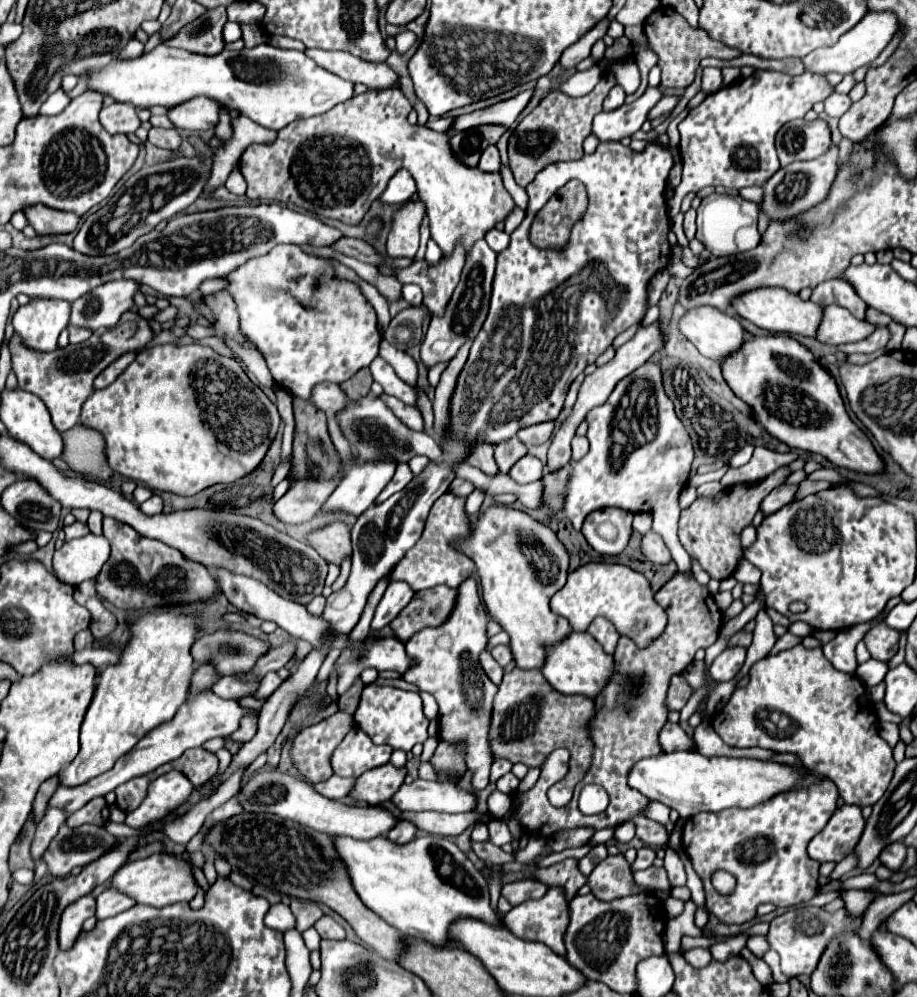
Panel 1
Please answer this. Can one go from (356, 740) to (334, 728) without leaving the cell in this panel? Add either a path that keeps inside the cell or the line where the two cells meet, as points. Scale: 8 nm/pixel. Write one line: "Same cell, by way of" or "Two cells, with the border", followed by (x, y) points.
Two cells, with the border (334, 775), (331, 757), (335, 749), (343, 742), (347, 733), (351, 732), (351, 729), (356, 726)

